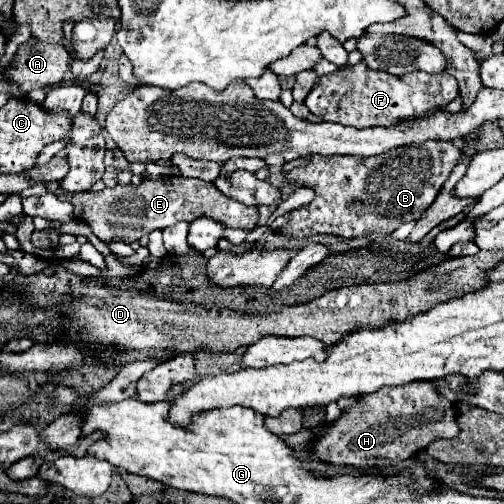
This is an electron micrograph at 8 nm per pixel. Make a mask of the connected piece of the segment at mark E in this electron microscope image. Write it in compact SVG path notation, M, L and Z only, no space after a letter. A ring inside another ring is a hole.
M168 176L160 180L144 178L140 186L128 184L128 186L104 188L102 192L62 194L62 198L72 202L74 216L80 222L88 222L94 234L98 234L98 238L104 242L112 242L114 236L118 236L120 242L132 244L142 234L150 234L152 230L162 230L176 222L192 222L200 216L210 216L212 220L218 220L228 228L254 230L258 226L258 208L226 198L222 192L214 188L212 182L204 182L198 178L180 178L180 176ZM90 216L94 216L94 220L90 220ZM110 226L114 228L114 236ZM122 228L132 228L132 230L122 230Z

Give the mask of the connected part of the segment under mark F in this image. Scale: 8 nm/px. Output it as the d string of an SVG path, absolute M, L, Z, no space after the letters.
M358 62L356 66L342 66L334 74L322 76L320 84L308 94L306 106L324 122L338 122L354 128L390 128L398 120L430 116L426 112L446 108L456 96L458 82L450 74L414 72L406 76L390 76L386 72L370 70L366 64Z

